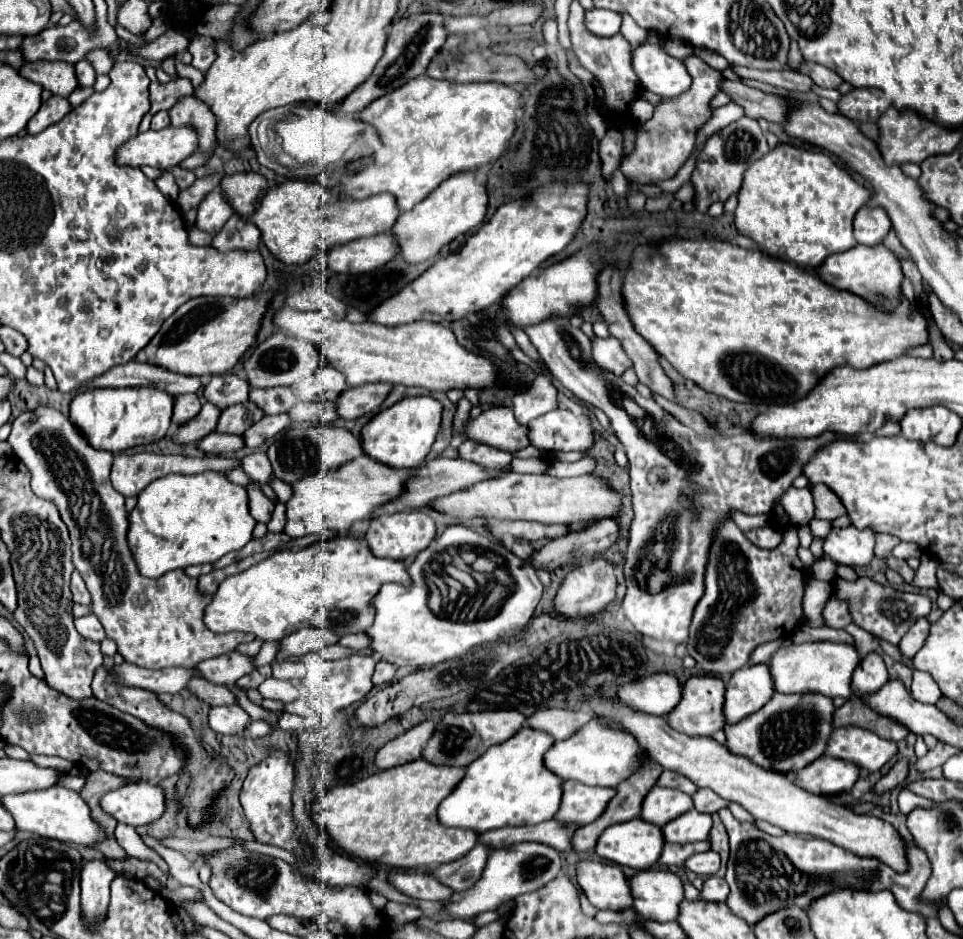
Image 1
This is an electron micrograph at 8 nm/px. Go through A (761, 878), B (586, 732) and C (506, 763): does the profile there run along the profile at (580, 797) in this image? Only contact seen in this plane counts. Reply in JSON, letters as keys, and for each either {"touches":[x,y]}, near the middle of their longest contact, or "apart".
{"A":"apart","B":{"touches":[588,785]},"C":{"touches":[560,799]}}

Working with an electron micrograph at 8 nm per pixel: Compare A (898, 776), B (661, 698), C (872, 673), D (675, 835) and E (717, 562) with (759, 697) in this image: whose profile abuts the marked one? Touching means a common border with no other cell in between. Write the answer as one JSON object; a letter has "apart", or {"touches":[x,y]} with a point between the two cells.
{"A":"apart","B":"apart","C":"apart","D":"apart","E":{"touches":[738,669]}}

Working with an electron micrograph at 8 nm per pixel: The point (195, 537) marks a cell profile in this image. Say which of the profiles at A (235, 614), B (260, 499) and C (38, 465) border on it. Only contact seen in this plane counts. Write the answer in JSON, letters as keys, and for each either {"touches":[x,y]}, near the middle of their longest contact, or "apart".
{"A":"apart","B":{"touches":[249,507]},"C":{"touches":[136,562]}}

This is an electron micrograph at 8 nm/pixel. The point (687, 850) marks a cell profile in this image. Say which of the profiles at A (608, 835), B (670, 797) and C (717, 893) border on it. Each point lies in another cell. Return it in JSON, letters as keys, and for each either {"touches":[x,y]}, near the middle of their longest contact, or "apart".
{"A":{"touches":[661,853]},"B":"apart","C":"apart"}

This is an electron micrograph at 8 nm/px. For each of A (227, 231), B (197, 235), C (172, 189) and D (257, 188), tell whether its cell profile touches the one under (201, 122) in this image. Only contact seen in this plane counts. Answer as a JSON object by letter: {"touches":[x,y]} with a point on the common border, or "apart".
{"A":"apart","B":"apart","C":"apart","D":"apart"}

